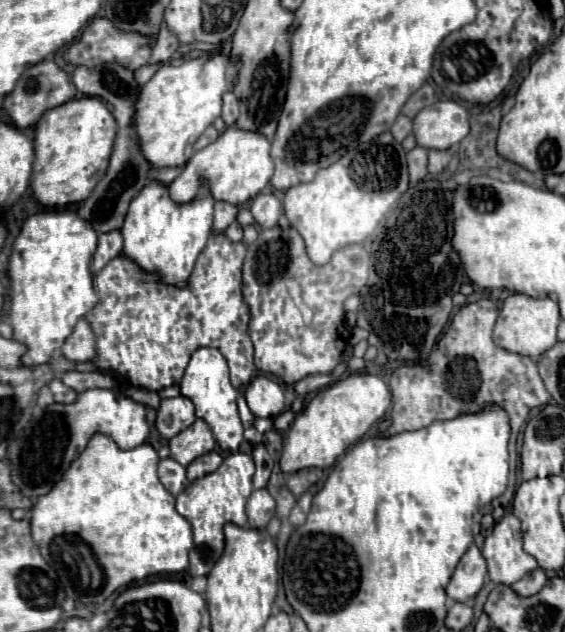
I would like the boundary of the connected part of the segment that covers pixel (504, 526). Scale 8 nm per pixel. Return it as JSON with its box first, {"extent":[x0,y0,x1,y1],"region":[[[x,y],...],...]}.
{"extent":[481,514,537,586],"region":[[[505,514],[493,526],[483,542],[481,554],[487,560],[489,578],[495,584],[511,586],[537,568],[537,560],[521,546],[521,522],[513,514]]]}

